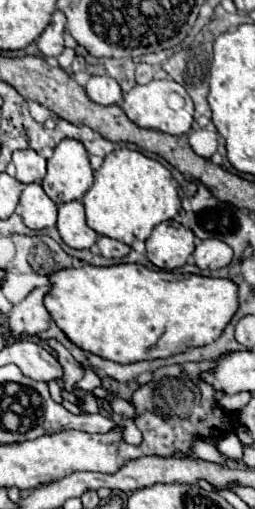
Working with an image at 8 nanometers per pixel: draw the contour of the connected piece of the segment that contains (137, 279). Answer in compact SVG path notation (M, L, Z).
M136 263L112 267L84 265L80 269L62 269L60 273L54 273L52 291L46 295L44 305L56 325L80 349L116 363L136 363L144 359L178 355L190 347L202 347L216 341L238 309L238 285L230 279L190 273L164 277L162 271L152 271Z

